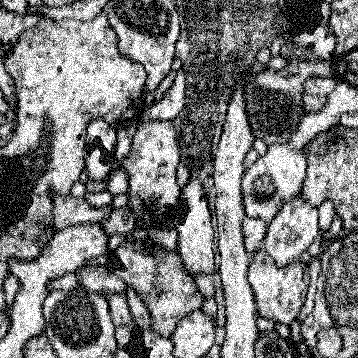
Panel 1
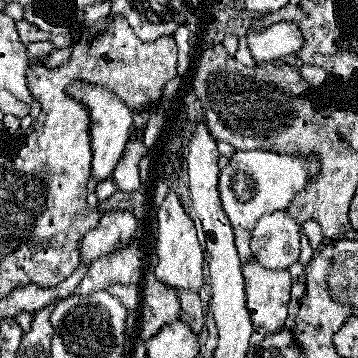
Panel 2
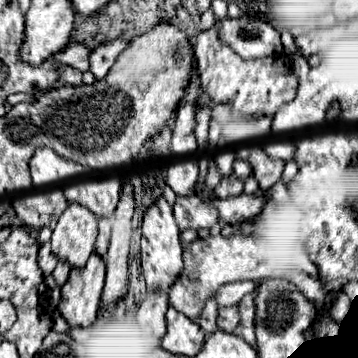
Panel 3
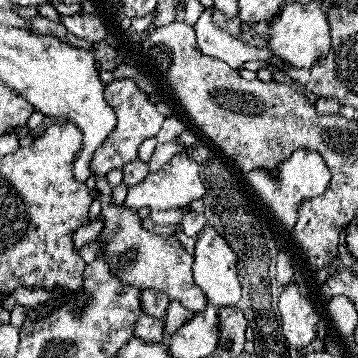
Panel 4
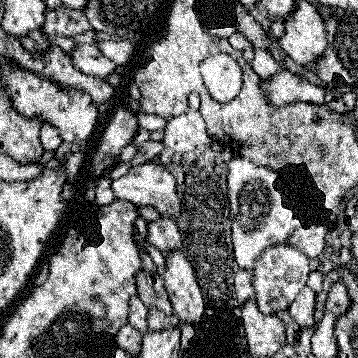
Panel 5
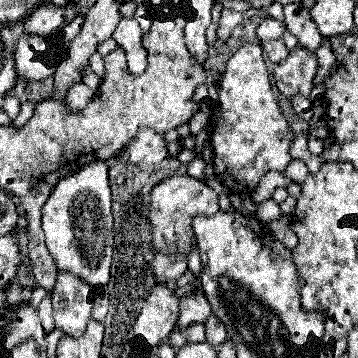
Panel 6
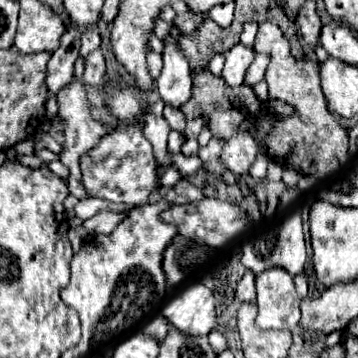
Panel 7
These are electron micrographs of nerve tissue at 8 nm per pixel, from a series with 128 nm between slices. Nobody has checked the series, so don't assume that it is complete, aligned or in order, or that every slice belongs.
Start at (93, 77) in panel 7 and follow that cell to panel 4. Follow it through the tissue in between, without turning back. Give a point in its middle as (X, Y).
(91, 28)

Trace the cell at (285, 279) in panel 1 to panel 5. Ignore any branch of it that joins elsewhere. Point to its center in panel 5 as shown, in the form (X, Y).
(264, 332)

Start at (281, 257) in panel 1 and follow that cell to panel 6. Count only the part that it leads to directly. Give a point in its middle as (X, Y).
(73, 300)

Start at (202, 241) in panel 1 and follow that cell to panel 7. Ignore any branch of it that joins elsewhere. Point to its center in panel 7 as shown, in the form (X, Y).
(188, 304)

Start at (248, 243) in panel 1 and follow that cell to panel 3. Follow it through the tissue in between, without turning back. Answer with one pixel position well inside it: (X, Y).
(104, 225)

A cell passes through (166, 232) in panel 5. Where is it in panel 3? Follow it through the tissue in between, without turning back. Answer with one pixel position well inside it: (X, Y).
(190, 213)

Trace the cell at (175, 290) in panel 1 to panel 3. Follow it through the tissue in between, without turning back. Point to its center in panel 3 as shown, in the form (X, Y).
(228, 259)

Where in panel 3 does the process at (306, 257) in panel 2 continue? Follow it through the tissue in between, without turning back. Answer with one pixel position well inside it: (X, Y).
(46, 263)

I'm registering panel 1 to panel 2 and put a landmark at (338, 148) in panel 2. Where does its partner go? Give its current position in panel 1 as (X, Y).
(345, 151)

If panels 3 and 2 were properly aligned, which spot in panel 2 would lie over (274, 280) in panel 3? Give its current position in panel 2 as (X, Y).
(94, 299)

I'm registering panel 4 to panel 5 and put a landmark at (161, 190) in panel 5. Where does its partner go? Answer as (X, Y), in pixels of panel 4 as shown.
(197, 191)

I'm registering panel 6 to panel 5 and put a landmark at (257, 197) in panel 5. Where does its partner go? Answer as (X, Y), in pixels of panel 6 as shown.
(89, 200)

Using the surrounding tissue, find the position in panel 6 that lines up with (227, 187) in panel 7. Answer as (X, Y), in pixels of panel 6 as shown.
(149, 170)

